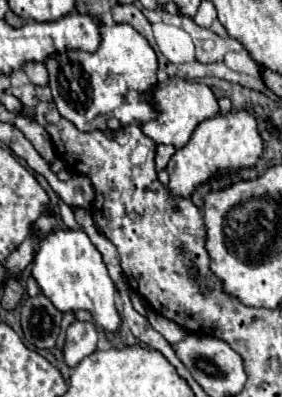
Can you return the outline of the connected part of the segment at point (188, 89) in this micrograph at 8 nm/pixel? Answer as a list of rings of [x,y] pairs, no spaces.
[[[174,76],[168,82],[158,82],[152,90],[152,98],[150,98],[152,108],[158,112],[158,116],[150,122],[140,124],[142,132],[152,138],[156,144],[172,144],[174,148],[182,148],[188,140],[192,130],[206,118],[214,116],[220,112],[216,96],[212,94],[212,90],[206,84],[200,82],[188,82],[182,80],[178,76]]]

